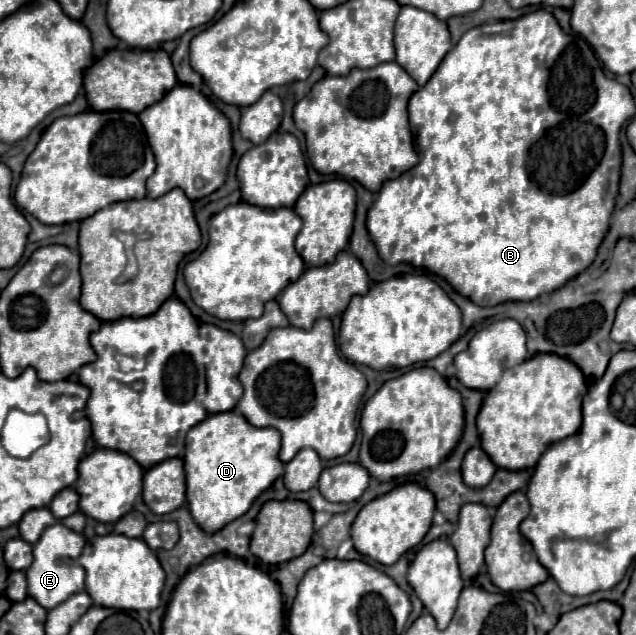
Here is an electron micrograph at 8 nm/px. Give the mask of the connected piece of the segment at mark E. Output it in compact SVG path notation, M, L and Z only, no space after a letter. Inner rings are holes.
M56 523L48 527L38 543L34 545L34 563L26 569L28 577L28 595L36 599L44 609L52 609L60 603L64 603L70 595L84 589L84 569L64 563L62 559L78 559L82 549L86 545L86 539L82 533L76 533L62 523Z

